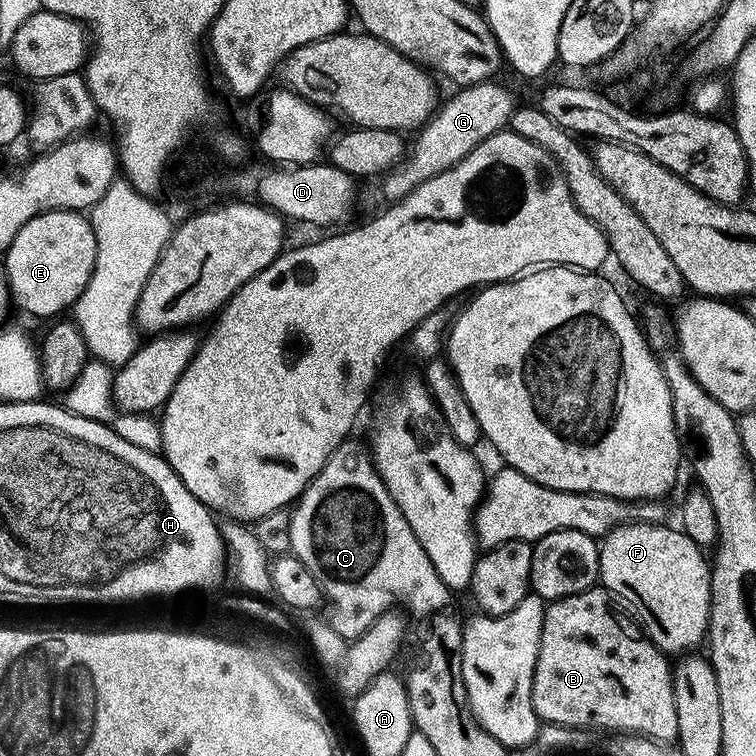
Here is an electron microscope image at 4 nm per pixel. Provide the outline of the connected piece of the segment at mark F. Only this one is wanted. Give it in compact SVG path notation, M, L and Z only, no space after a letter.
M633 522L610 530L599 541L598 580L613 596L621 601L629 600L648 612L641 618L639 627L654 647L665 654L688 654L699 649L696 647L705 643L708 634L708 615L712 605L710 560L705 549L697 546L679 527L667 528L666 525L664 522Z

